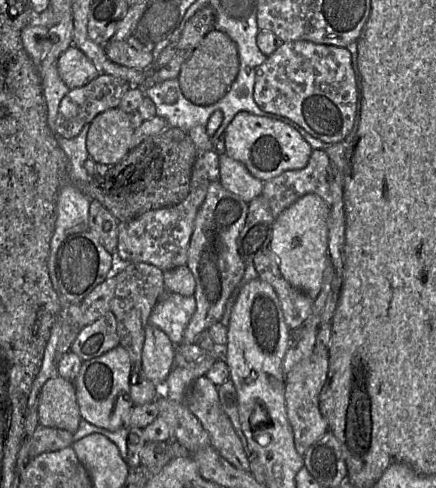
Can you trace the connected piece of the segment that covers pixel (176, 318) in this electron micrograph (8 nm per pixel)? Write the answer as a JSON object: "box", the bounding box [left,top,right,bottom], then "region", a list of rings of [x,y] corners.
{"box":[148,293,195,345],"region":[[[167,293],[157,303],[148,321],[163,331],[173,344],[178,345],[182,343],[184,331],[195,310],[194,295],[184,297]]]}

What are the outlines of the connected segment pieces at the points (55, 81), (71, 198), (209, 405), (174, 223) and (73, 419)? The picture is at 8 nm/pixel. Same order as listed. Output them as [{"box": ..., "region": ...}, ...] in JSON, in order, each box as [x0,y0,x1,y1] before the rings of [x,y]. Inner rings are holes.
[{"box":[39,64,70,134],"region":[[[57,64],[39,68],[42,79],[43,95],[46,104],[47,121],[51,131],[55,134],[55,121],[61,100],[70,88],[60,78]]]},{"box":[50,184,90,255],"region":[[[67,184],[61,189],[56,204],[50,254],[57,255],[60,246],[70,235],[89,230],[89,206],[90,199],[75,185]]]},{"box":[185,376,251,472],"region":[[[206,376],[197,378],[186,394],[185,404],[207,431],[211,446],[213,446],[219,454],[235,468],[251,472],[250,453],[244,451],[241,440],[236,434],[230,419],[221,408],[218,387]]]},{"box":[116,149,219,271],"region":[[[215,149],[198,155],[192,168],[189,194],[181,203],[150,210],[133,220],[119,222],[116,253],[118,264],[143,262],[162,271],[186,266],[196,214],[205,200],[209,185],[219,180],[219,156]]]},{"box":[38,376,83,433],"region":[[[61,376],[49,379],[38,398],[39,424],[75,433],[83,420],[77,402],[75,382]]]}]

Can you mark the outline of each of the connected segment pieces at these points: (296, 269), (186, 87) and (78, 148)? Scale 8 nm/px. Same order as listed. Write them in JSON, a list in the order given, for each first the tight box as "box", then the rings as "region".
[{"box":[270,194,331,300],"region":[[[316,194],[300,197],[274,221],[270,250],[277,258],[283,277],[297,290],[315,300],[322,288],[328,264],[328,219],[331,207]]]},{"box":[178,30,239,106],"region":[[[212,30],[195,48],[181,67],[178,81],[180,89],[190,102],[206,106],[218,102],[228,91],[239,71],[236,43],[225,33]]]},{"box":[56,124,92,182],"region":[[[85,124],[81,132],[71,139],[56,137],[58,144],[69,159],[70,182],[84,182],[92,178],[84,166],[84,163],[89,158],[89,153],[86,148],[89,128],[90,124]]]}]

